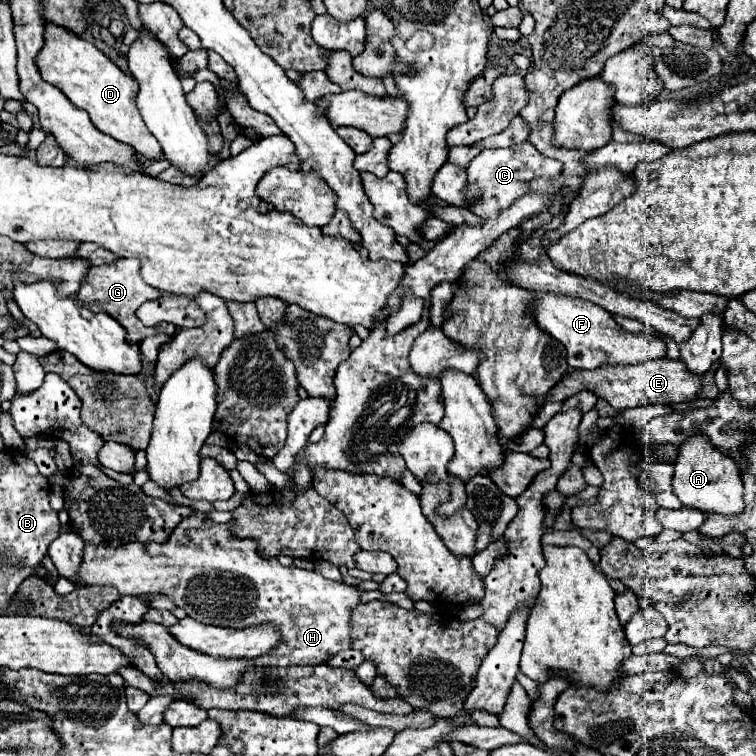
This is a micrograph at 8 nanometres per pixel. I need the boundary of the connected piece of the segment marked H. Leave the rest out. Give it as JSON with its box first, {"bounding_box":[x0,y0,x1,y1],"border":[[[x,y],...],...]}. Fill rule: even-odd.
{"bounding_box":[79,512,359,666],"border":[[[193,512],[187,516],[167,538],[167,544],[139,544],[129,542],[117,548],[85,544],[83,564],[79,570],[79,582],[85,586],[109,584],[119,590],[119,594],[141,596],[141,594],[165,594],[175,606],[183,608],[189,618],[203,624],[221,628],[253,628],[259,624],[275,624],[283,640],[279,648],[267,652],[267,656],[255,658],[259,666],[295,666],[295,664],[321,664],[333,658],[337,652],[350,649],[351,615],[359,604],[359,590],[347,584],[339,584],[323,578],[319,572],[309,572],[301,568],[285,568],[277,558],[267,560],[259,556],[255,540],[235,540],[231,536],[231,522],[215,524],[207,514]]]}

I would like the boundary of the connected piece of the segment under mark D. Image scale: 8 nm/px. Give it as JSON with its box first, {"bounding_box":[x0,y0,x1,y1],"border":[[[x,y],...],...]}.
{"bounding_box":[35,22,163,160],"border":[[[47,22],[43,40],[43,48],[35,58],[35,64],[39,66],[43,80],[55,84],[77,108],[83,108],[89,114],[95,128],[99,128],[99,132],[105,132],[107,136],[123,144],[129,144],[135,150],[135,154],[145,160],[159,160],[163,150],[157,138],[145,128],[145,122],[141,120],[141,114],[135,106],[135,96],[139,88],[137,80],[121,72],[89,40],[75,36],[73,32],[53,22]]]}

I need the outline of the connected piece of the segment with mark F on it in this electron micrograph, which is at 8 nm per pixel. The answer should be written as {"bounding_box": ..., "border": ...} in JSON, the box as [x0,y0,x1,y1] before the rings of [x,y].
{"bounding_box":[533,294,667,370],"border":[[[539,294],[533,304],[533,316],[541,330],[557,338],[567,348],[569,368],[587,368],[595,370],[601,366],[627,366],[627,364],[643,364],[655,358],[667,358],[667,346],[661,338],[653,334],[631,334],[615,324],[613,316],[585,300],[573,300],[567,296],[555,294]]]}

